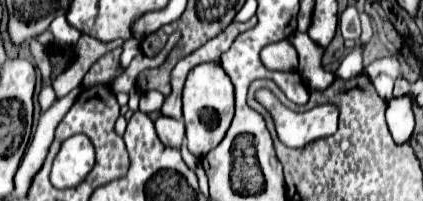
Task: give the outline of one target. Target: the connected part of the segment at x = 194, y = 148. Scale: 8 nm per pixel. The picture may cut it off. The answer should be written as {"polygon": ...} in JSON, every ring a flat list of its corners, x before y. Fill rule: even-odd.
{"polygon":[[207,62,193,68,187,76,183,90,183,120,187,128,187,148,197,156,207,156,225,136,233,120,235,92,227,72,221,70,219,62]]}

